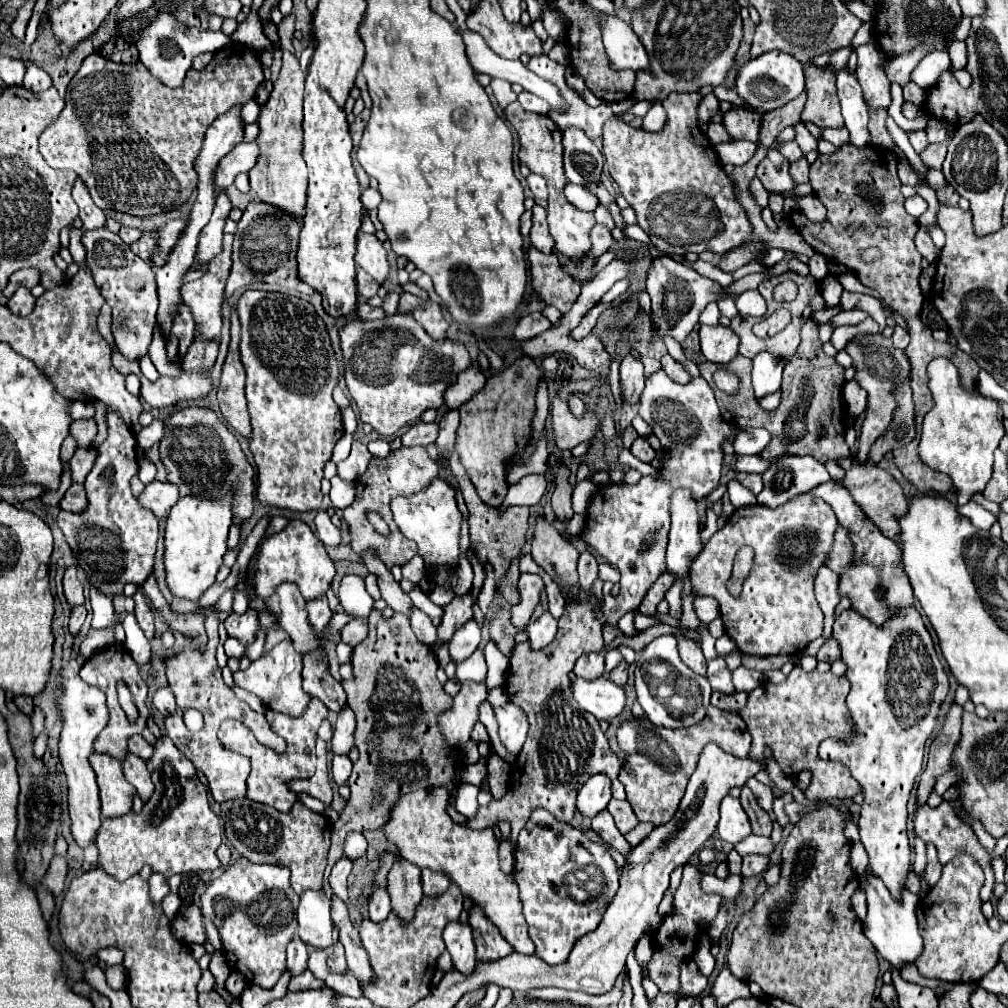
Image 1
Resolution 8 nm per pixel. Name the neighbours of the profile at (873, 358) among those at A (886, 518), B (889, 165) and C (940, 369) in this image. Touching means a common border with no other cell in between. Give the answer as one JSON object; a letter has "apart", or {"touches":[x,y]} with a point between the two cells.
{"A":{"touches":[862,463]},"B":{"touches":[908,363]},"C":"apart"}

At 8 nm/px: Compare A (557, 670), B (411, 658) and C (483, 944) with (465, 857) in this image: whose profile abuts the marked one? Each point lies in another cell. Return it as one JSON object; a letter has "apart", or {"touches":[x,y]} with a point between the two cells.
{"A":{"touches":[481,827]},"B":{"touches":[395,799]},"C":{"touches":[495,925]}}

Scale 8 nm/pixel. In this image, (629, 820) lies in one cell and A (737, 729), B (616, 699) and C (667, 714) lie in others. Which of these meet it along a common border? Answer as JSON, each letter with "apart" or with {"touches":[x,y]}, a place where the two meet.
{"A":{"touches":[632,809]},"B":"apart","C":"apart"}

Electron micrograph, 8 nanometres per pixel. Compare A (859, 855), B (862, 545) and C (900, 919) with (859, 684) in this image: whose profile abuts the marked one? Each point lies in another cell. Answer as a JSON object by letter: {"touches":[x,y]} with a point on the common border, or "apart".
{"A":{"touches":[866,854]},"B":{"touches":[885,619]},"C":{"touches":[888,888]}}

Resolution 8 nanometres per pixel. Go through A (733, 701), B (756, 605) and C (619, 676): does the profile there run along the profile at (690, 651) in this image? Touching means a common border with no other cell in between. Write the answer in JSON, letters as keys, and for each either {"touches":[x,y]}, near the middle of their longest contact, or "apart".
{"A":"apart","B":"apart","C":"apart"}

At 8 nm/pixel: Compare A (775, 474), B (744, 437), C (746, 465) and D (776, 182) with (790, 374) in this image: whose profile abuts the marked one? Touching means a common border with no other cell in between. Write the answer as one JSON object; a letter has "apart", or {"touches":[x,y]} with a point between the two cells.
{"A":{"touches":[806,454]},"B":{"touches":[760,428]},"C":{"touches":[764,459]},"D":"apart"}

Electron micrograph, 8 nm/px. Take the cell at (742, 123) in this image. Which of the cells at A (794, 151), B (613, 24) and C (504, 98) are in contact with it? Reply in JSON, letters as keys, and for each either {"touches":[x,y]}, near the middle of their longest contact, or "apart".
{"A":"apart","B":"apart","C":"apart"}

